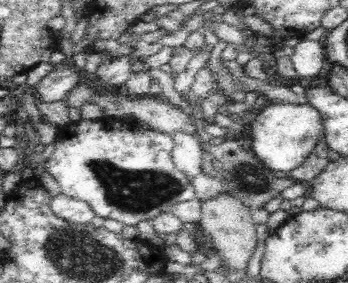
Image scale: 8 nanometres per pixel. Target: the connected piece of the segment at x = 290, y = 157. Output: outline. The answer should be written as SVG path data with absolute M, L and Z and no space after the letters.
M271 103L258 111L246 134L251 138L250 149L259 161L273 172L287 176L307 160L317 142L323 138L324 123L321 113L310 104Z

